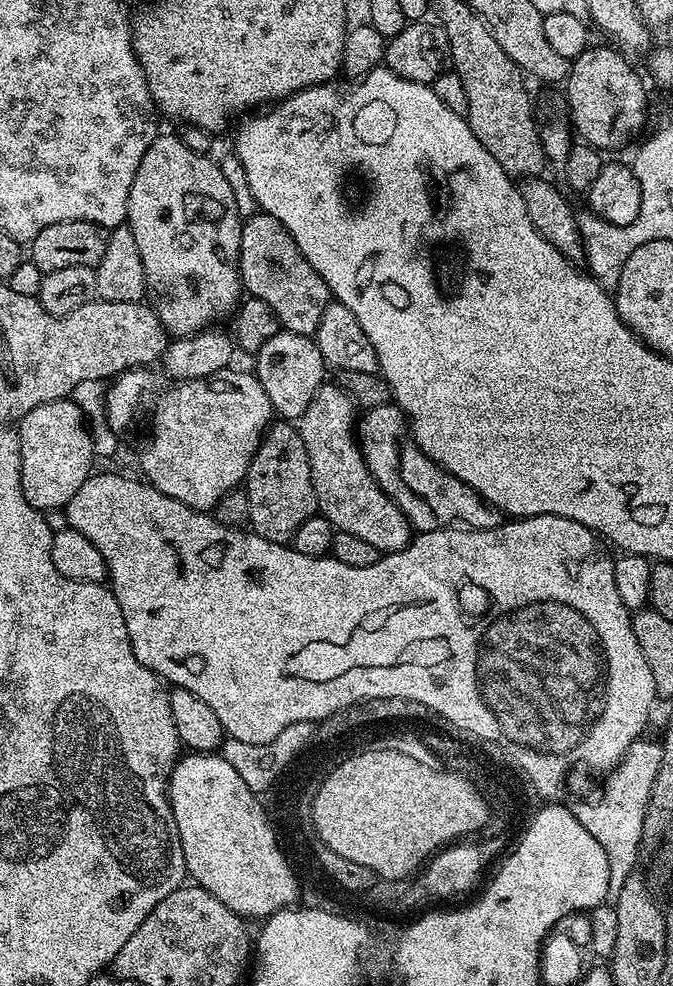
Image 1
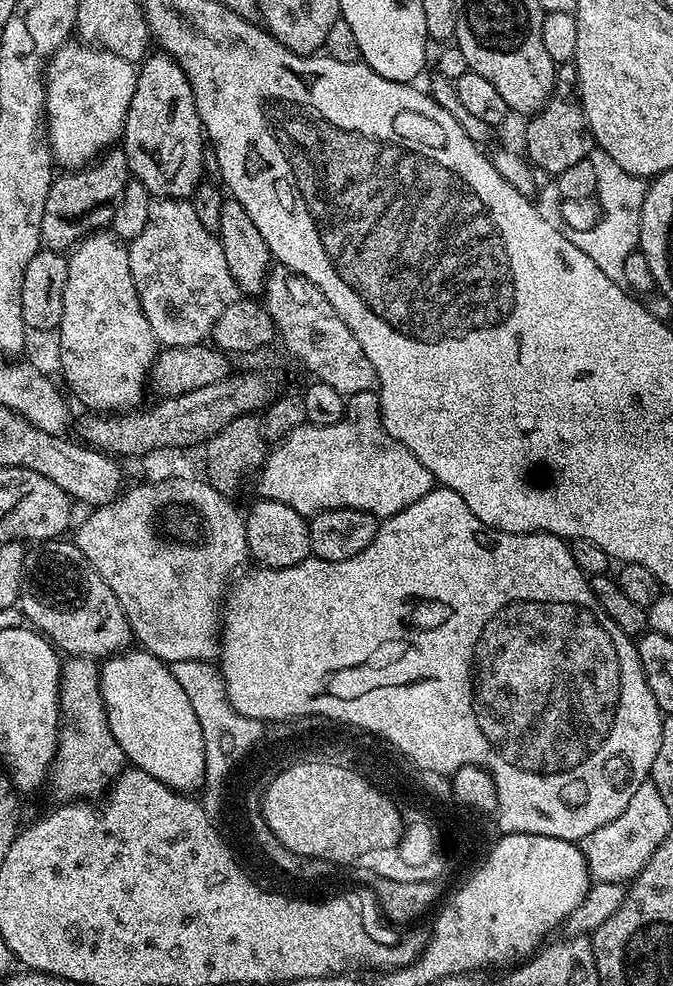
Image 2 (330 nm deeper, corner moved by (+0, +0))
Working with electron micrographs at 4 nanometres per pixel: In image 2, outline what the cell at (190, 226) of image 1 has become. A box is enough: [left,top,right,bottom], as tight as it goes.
[122,54,206,198]

